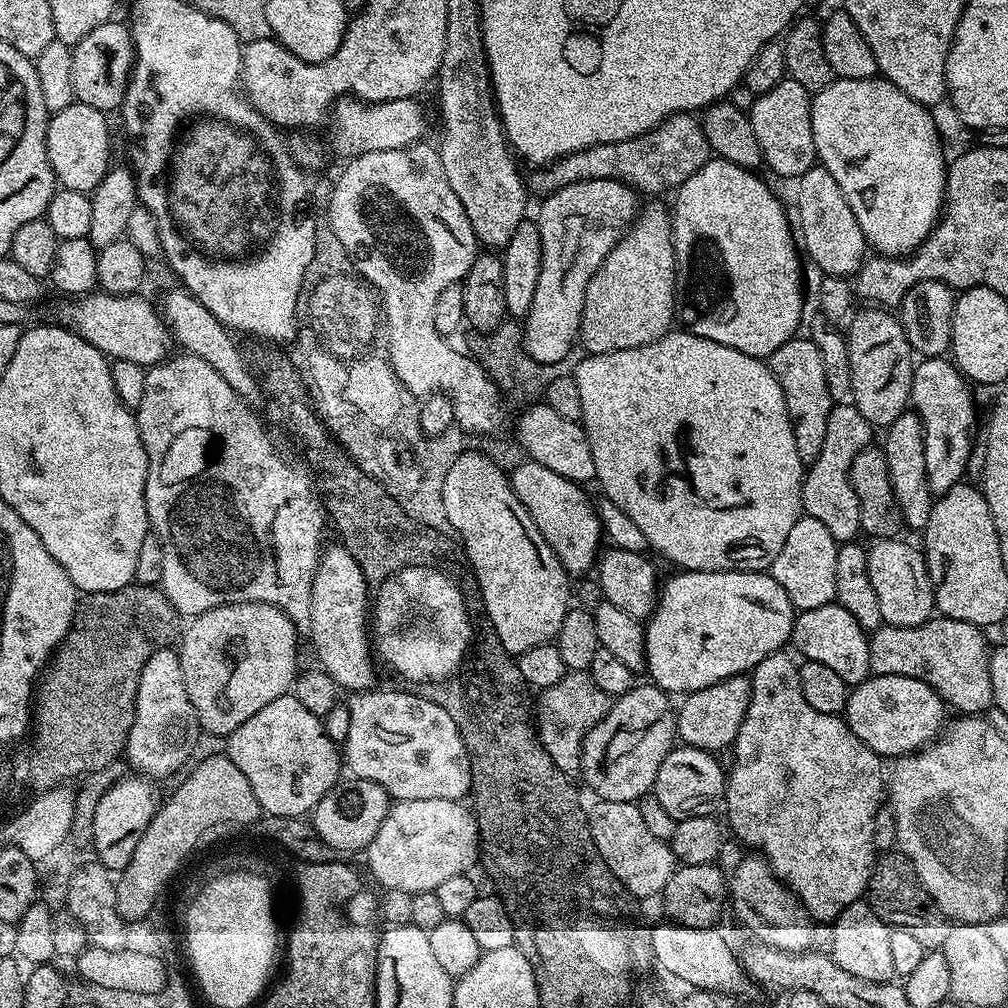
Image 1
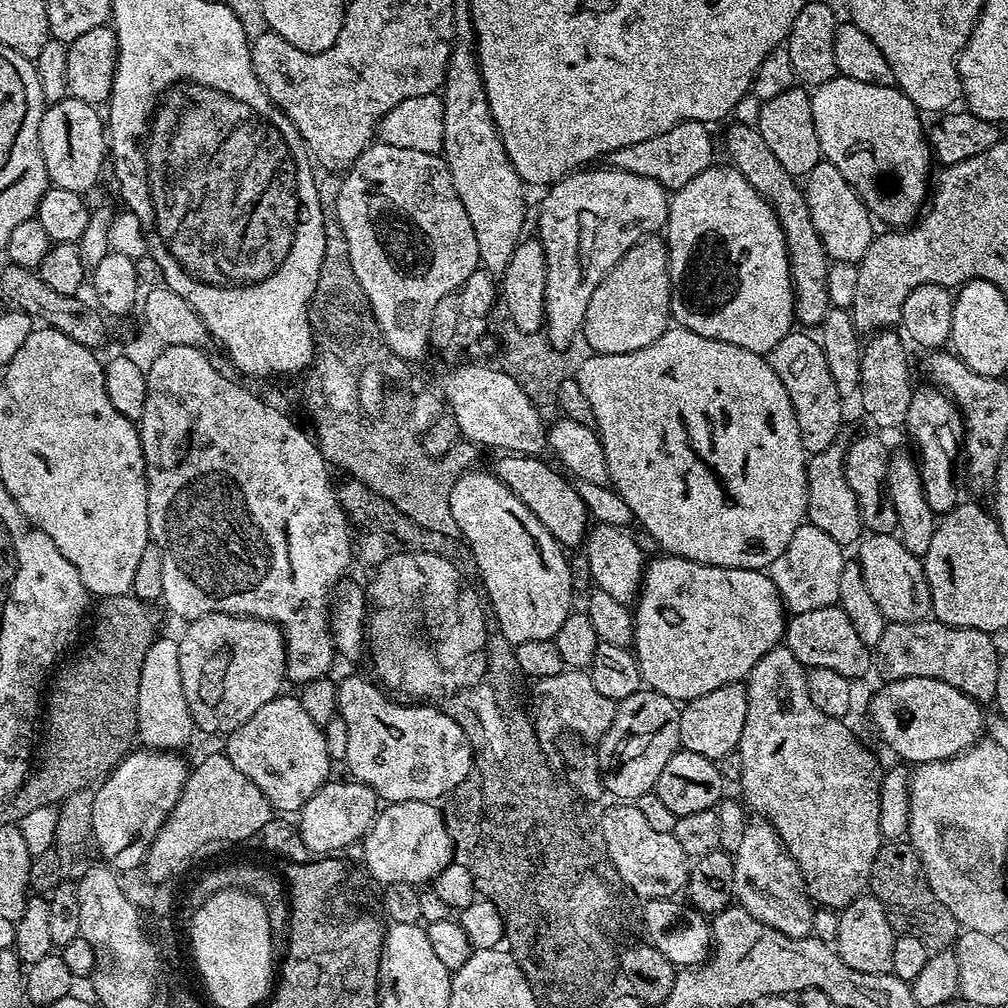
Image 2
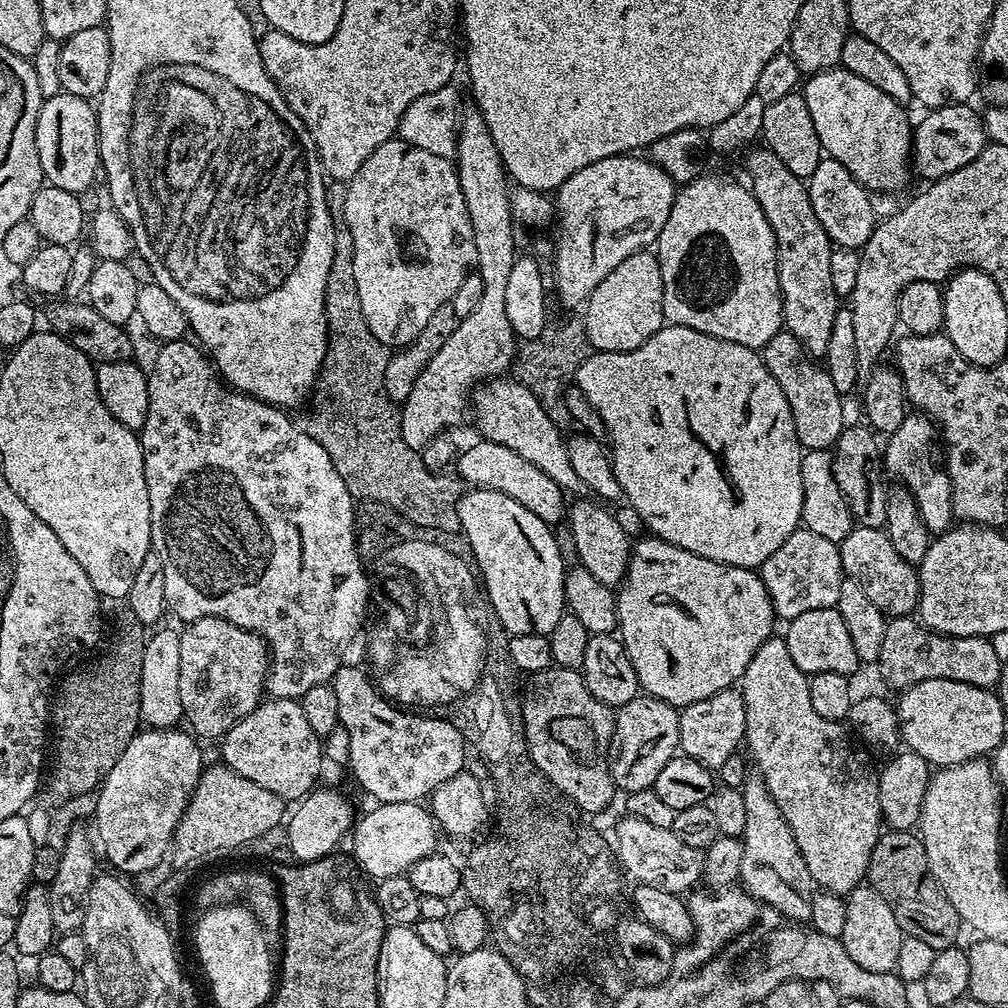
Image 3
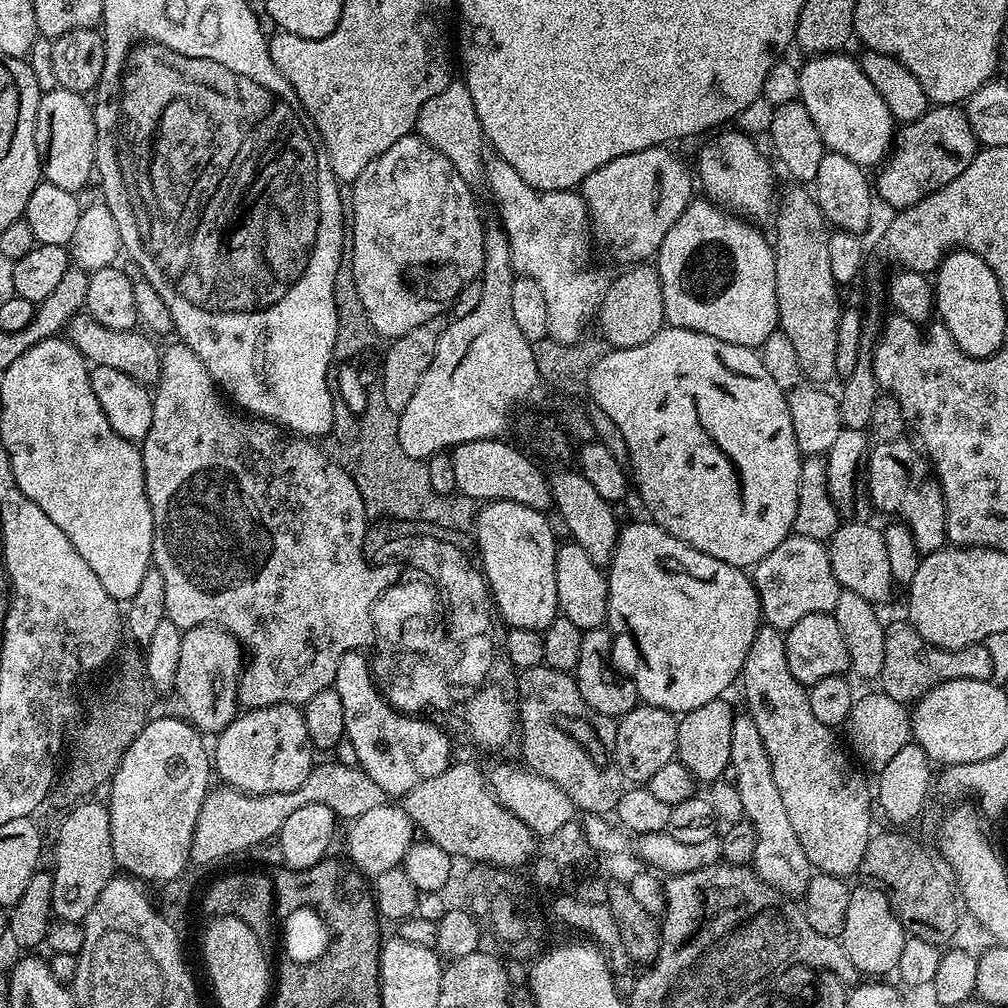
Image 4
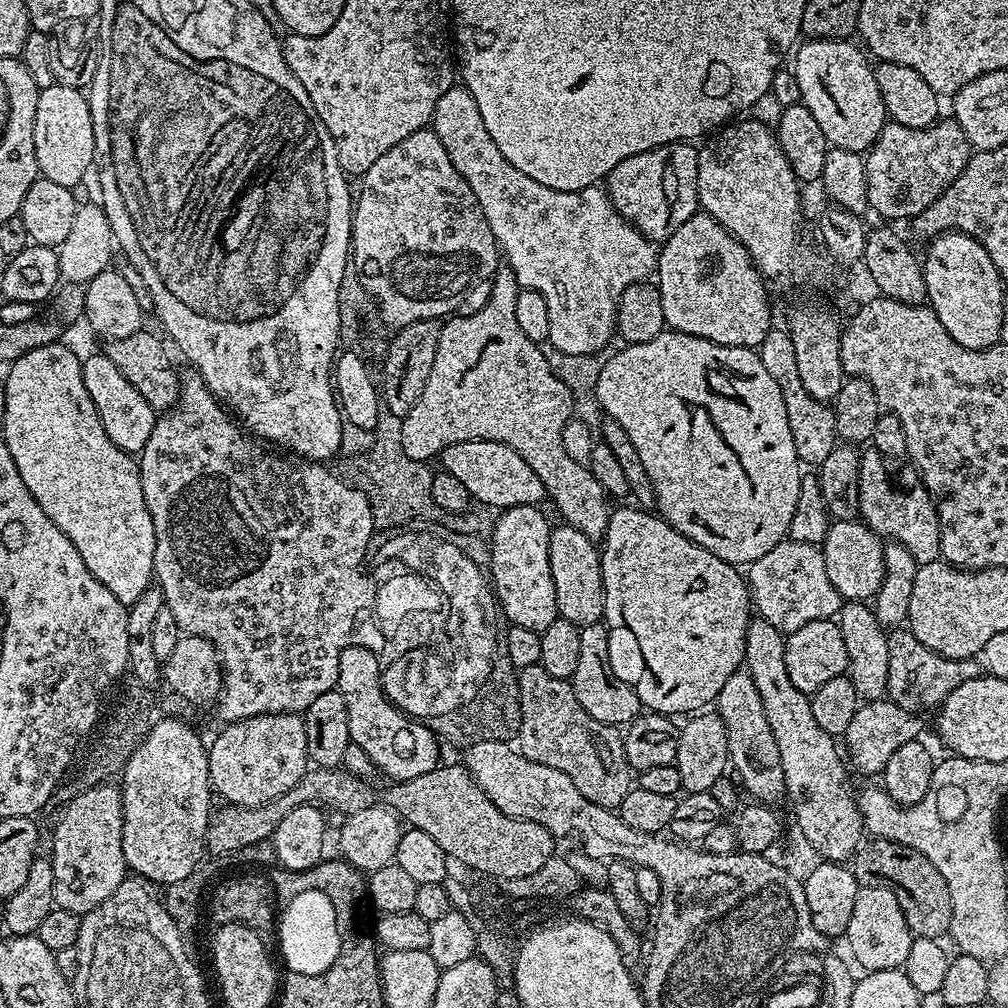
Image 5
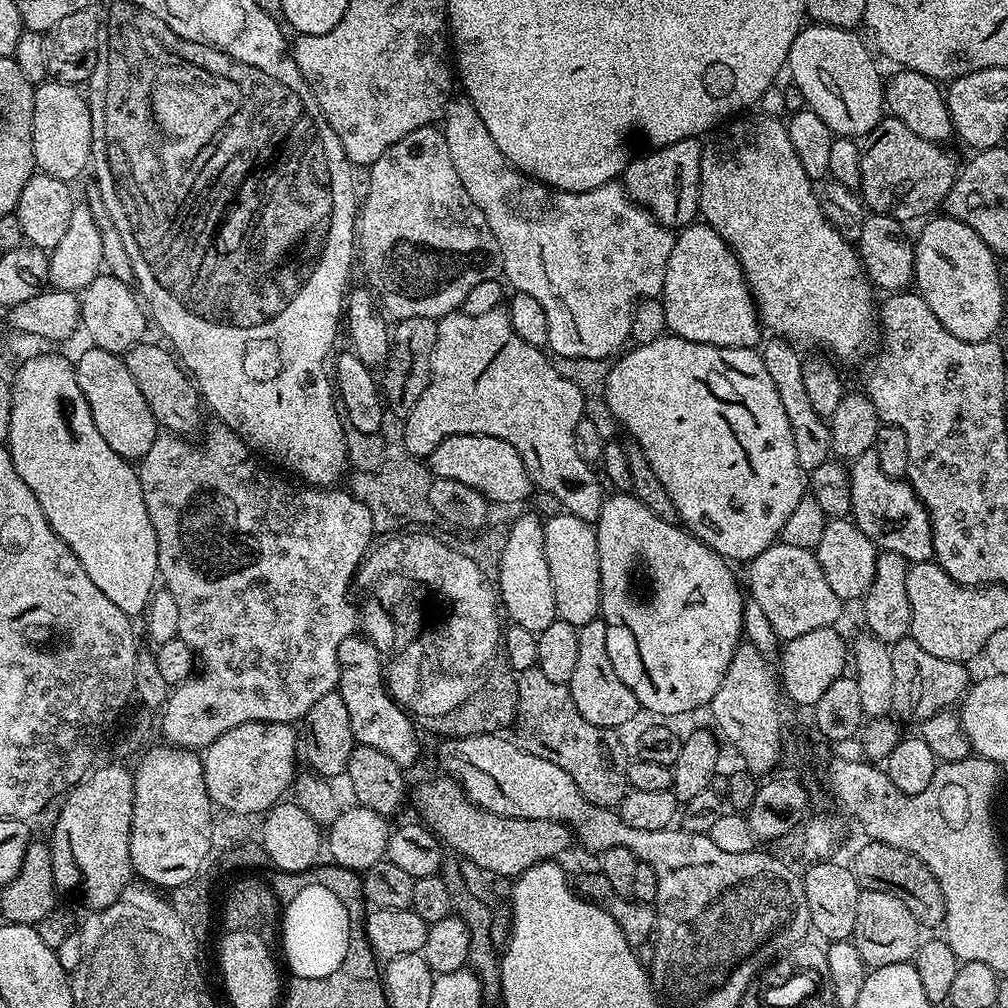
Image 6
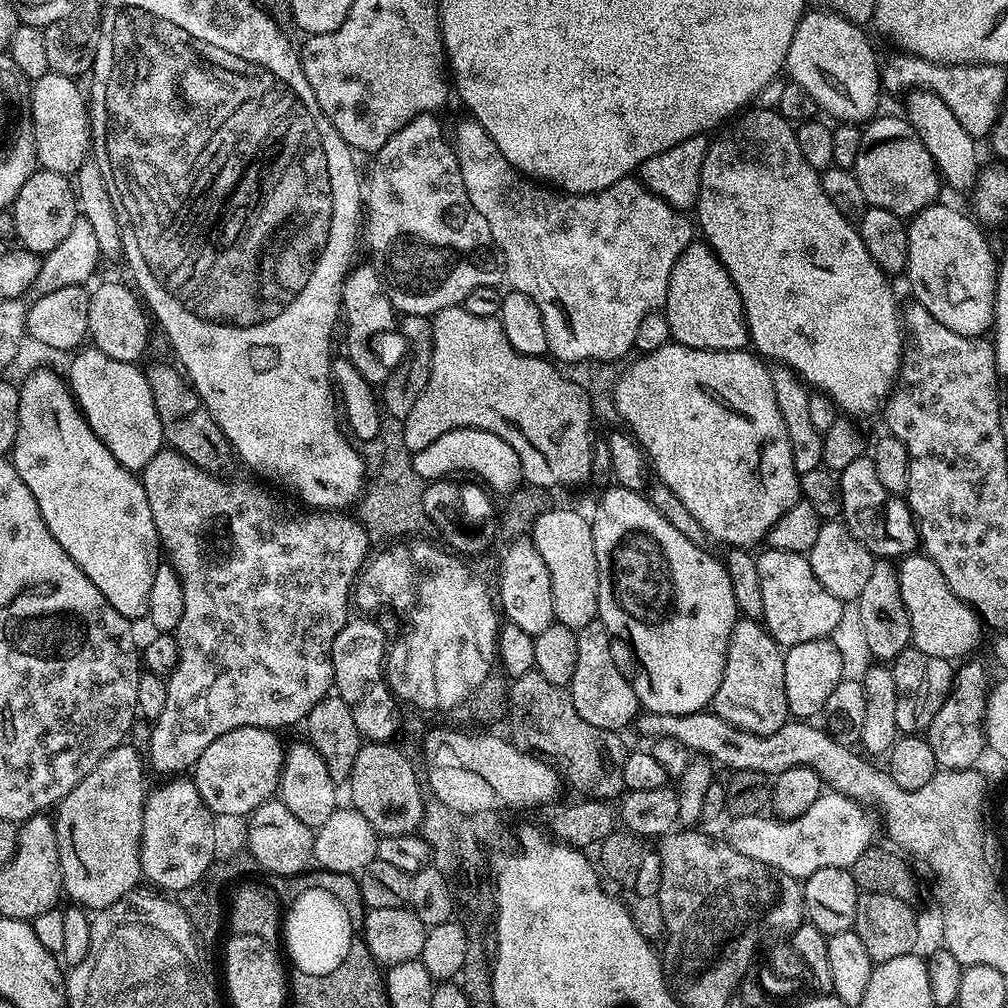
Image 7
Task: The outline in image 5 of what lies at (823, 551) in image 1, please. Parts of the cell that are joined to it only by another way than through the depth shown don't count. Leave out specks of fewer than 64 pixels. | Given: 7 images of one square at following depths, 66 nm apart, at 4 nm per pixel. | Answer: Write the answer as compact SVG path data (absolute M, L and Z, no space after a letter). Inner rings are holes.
M787 538L750 565L746 583L759 619L770 622L770 626L785 634L799 630L806 622L833 619L842 603L838 590L834 590L826 574L823 551L817 545Z

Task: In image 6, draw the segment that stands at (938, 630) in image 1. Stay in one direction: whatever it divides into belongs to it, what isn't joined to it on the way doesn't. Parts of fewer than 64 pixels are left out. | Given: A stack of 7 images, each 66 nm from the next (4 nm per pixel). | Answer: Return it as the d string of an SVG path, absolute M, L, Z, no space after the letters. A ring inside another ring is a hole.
M911 638L899 640L891 645L891 649L890 663L894 666L892 712L909 720L914 726L920 726L940 712L951 709L968 691L970 679L964 664L926 654L926 650L922 650L922 646L918 646L918 642Z

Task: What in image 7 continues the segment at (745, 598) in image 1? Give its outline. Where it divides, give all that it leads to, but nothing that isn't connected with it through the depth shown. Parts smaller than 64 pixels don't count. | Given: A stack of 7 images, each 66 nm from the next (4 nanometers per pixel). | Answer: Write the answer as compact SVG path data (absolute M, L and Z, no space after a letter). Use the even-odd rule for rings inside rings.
M612 486L612 489L600 500L596 513L591 513L592 533L594 534L594 558L598 558L598 619L606 626L606 630L612 635L613 641L625 644L632 651L632 656L617 655L616 665L624 671L624 677L632 684L636 696L641 705L649 712L661 712L662 714L690 714L691 712L705 711L711 705L714 694L722 682L722 670L726 666L726 654L730 634L734 630L738 619L738 609L734 602L734 586L730 586L730 574L725 570L719 559L715 560L707 551L707 547L690 542L686 534L681 534L666 522L658 514L658 510L652 508L647 495L640 492L632 492L629 488Z

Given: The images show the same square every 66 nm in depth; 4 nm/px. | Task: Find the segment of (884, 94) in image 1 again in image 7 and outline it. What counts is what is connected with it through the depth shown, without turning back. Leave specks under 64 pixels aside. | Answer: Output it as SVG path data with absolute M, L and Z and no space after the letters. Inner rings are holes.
M823 10L805 11L804 17L798 22L794 30L794 38L790 38L790 50L786 72L791 83L802 86L810 98L814 98L817 109L821 113L829 112L836 122L843 122L853 126L863 125L877 115L876 107L880 104L882 93L882 68L876 65L876 52L868 41L865 29L859 24L852 24L833 12Z

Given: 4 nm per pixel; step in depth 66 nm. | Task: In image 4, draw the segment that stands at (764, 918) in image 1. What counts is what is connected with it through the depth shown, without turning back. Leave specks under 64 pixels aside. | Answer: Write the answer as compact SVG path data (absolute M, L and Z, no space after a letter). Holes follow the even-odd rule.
M737 714L734 718L734 735L730 738L731 775L742 798L742 810L745 817L756 827L756 845L752 855L751 867L755 868L770 884L783 890L793 898L803 897L810 878L814 875L812 863L806 858L798 834L794 834L794 825L790 823L790 814L782 803L782 794L774 782L774 770L770 766L770 754L766 754L766 742L758 734L758 726L749 714Z

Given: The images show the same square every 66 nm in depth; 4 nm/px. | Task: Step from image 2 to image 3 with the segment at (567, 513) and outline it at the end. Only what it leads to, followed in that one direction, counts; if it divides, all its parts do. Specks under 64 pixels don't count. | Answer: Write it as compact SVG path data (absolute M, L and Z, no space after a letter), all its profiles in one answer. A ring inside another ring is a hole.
M487 442L479 443L470 445L468 449L465 447L459 453L454 464L455 470L457 469L464 475L464 480L468 483L468 486L479 486L486 490L505 492L507 496L514 498L514 502L522 502L522 506L526 506L530 510L530 514L538 514L538 518L545 520L549 526L556 526L556 523L562 520L562 512L560 516L562 493L559 486L553 484L549 476L544 476L542 470L538 470L534 466L534 462L526 462L526 458L522 458L522 454L511 452L506 446L498 446Z

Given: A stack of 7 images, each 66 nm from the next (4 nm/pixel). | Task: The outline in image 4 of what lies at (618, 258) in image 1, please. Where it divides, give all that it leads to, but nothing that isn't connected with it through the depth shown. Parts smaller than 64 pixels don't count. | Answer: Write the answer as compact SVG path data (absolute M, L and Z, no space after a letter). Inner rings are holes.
M636 262L617 278L609 283L604 289L604 297L600 303L598 313L598 325L600 324L599 335L605 344L612 348L629 348L630 346L642 346L642 342L650 342L654 334L658 334L661 328L665 327L664 303L662 302L662 282L660 273L648 262Z

